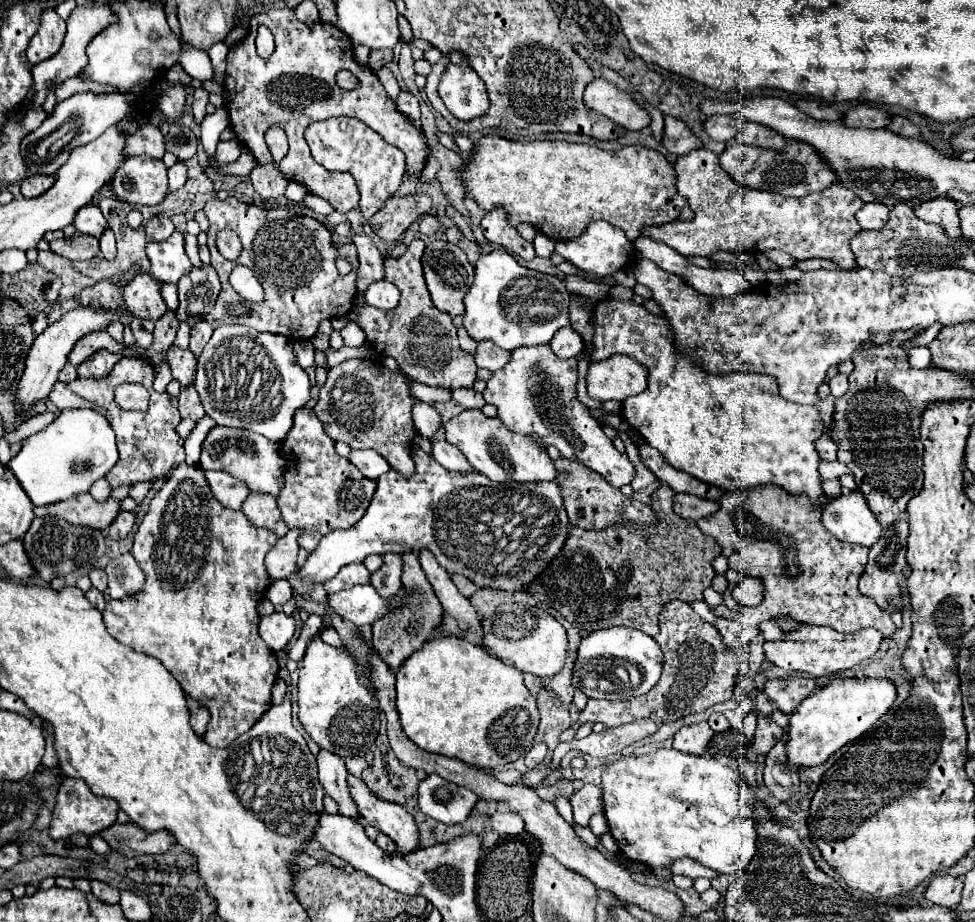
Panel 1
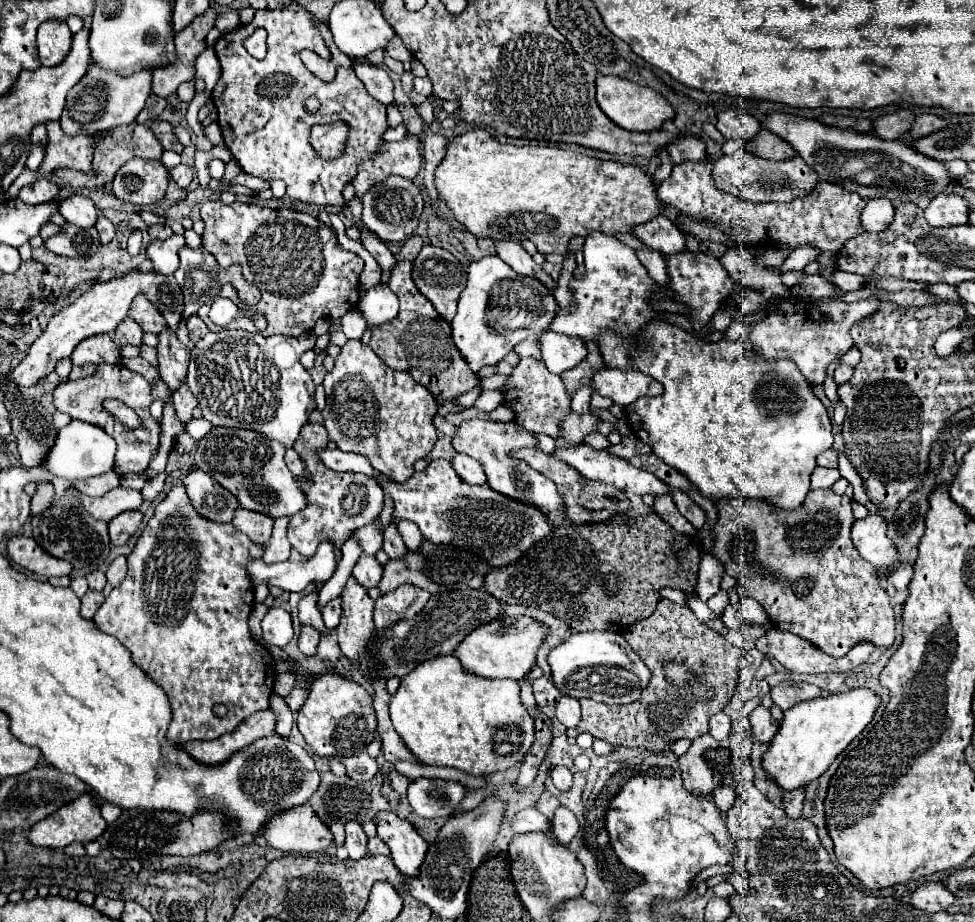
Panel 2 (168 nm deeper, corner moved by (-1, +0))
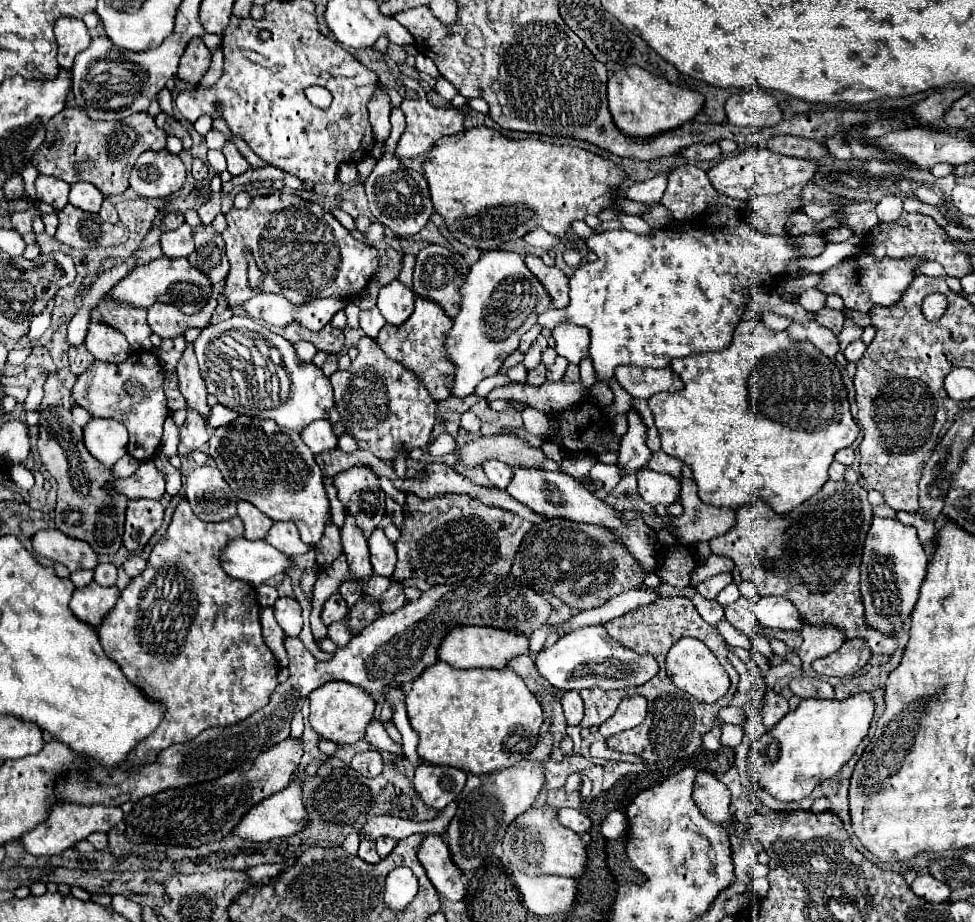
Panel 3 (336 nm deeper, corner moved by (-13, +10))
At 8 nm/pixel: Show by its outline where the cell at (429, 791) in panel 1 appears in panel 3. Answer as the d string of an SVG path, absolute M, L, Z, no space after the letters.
M420 764L414 770L412 784L426 806L442 810L462 792L466 784L466 772L450 766Z

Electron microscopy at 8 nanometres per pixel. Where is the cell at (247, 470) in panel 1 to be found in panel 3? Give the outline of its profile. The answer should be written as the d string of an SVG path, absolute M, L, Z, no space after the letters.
M238 416L228 426L212 430L208 444L208 454L240 500L254 504L274 522L294 522L302 542L310 546L320 542L330 520L330 504L314 454L296 430L286 430L274 420Z

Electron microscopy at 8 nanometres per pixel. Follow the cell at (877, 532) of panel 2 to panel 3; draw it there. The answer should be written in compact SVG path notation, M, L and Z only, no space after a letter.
M874 516L864 542L860 574L860 594L866 610L866 626L874 626L874 630L882 634L898 634L914 610L920 584L926 578L926 566L928 556L916 536L916 528L904 526L898 520Z

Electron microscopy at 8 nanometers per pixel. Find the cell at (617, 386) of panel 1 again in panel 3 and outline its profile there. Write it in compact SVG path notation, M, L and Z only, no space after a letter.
M618 366L614 376L632 398L648 400L658 392L678 392L684 388L684 382L676 372L672 372L672 368L652 370L640 366Z

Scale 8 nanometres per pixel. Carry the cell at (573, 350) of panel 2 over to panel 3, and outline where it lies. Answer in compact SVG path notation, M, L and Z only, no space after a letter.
M558 324L552 330L552 338L556 340L558 356L564 356L570 364L578 364L582 358L588 358L590 332L574 326L574 324Z

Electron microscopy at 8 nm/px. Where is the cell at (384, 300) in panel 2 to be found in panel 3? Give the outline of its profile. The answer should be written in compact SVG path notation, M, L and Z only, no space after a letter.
M392 280L386 288L378 294L378 308L388 324L402 326L406 318L414 312L414 292L412 288L404 286L400 280Z

